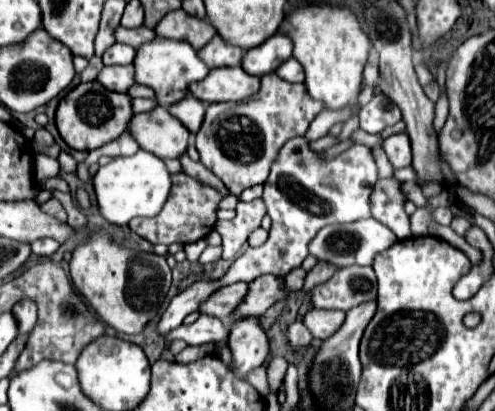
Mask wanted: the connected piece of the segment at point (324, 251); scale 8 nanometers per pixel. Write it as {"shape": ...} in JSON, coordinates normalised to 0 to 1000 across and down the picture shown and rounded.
{"shape":[[[745,533],[745,538],[721,538],[721,543],[705,543],[705,547],[661,547],[653,552],[632,586],[624,591],[624,616],[640,630],[640,635],[657,635],[669,640],[685,655],[705,650],[705,645],[749,645],[754,625],[770,611],[778,611],[786,596],[794,596],[802,586],[798,567],[786,562],[774,543]]]}

